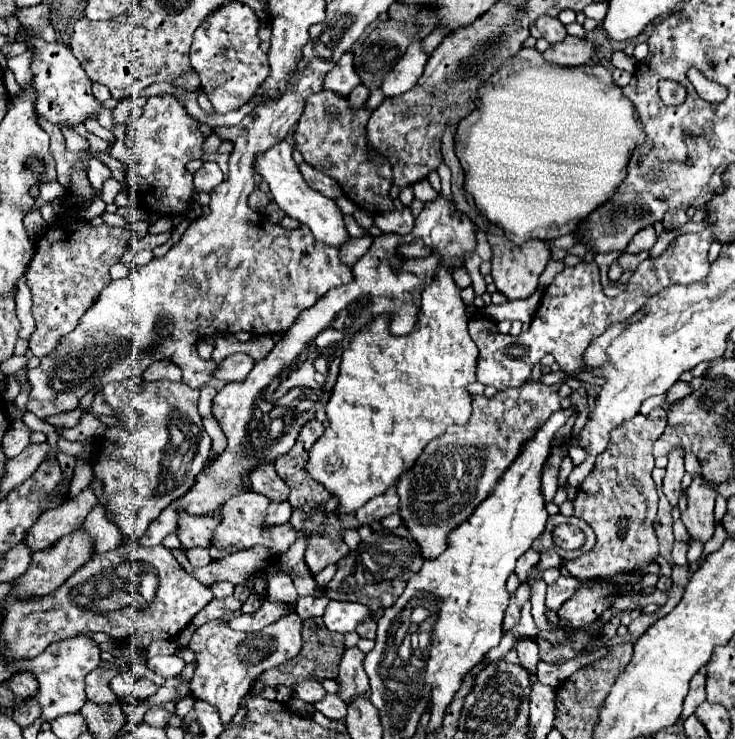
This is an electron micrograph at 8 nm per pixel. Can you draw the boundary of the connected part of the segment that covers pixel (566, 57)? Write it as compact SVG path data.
M566 35L564 41L554 43L544 51L546 61L556 65L566 65L566 67L584 65L592 59L592 55L594 55L594 43L586 37L578 39L572 35Z

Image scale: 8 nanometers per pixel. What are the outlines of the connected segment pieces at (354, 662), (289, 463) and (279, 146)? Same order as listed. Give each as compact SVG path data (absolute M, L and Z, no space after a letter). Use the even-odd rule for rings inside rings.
M350 647L344 651L336 681L340 685L338 697L346 705L350 705L356 697L370 697L370 685L362 663L364 663L364 653L358 647Z
M310 419L310 421L302 427L302 431L300 431L300 435L298 435L298 439L296 439L296 445L294 445L286 455L282 455L282 457L276 459L276 471L278 471L278 475L288 483L288 487L290 487L290 497L288 497L290 505L292 505L292 507L298 507L298 509L302 509L302 511L306 513L306 537L308 537L312 531L316 531L316 529L320 527L320 523L324 521L324 513L316 513L316 507L318 507L320 503L324 503L324 501L330 497L330 493L326 491L326 487L322 487L322 483L314 481L314 479L306 473L308 453L310 453L312 445L318 441L318 437L320 437L322 433L324 433L322 423L320 423L318 419Z
M280 141L276 143L274 147L270 147L268 151L256 155L256 161L254 161L254 169L256 173L268 183L270 187L270 195L272 199L278 203L278 207L292 219L300 221L300 223L306 223L314 237L326 245L332 245L332 247L340 247L346 243L346 239L350 237L346 227L344 227L344 221L342 221L342 213L340 209L336 207L336 203L324 195L320 195L318 191L312 191L312 187L308 187L308 183L304 183L300 171L298 171L298 165L294 163L292 159L292 147L286 143L286 141Z

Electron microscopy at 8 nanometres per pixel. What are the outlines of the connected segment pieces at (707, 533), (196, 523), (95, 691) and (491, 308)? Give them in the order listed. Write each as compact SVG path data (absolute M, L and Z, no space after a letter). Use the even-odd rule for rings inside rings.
M692 477L686 489L688 507L682 511L682 523L686 525L692 539L706 543L714 535L714 501L716 491L704 477Z
M176 509L176 513L178 513L176 535L182 543L182 549L210 547L214 529L222 519L220 511L216 511L214 515L190 515L184 509Z
M96 667L92 673L88 673L88 677L86 677L86 697L88 697L88 701L94 701L94 703L114 703L114 701L118 701L114 691L108 689L108 683L116 673L118 673L118 669L106 669L106 667Z
M536 291L532 297L528 299L520 299L520 301L508 301L504 305L488 305L484 307L484 315L492 321L522 321L522 323L530 323L536 307L542 299L542 291Z

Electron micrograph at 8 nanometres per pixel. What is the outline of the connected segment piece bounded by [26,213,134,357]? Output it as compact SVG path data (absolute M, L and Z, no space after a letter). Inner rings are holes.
M68 213L36 241L36 255L26 271L34 301L32 313L36 319L36 331L30 335L30 351L36 357L46 357L58 345L60 337L74 331L80 317L110 283L108 269L120 261L122 253L130 247L132 237L132 231L124 227L110 227L106 223L94 227ZM78 231L82 235L74 237Z

